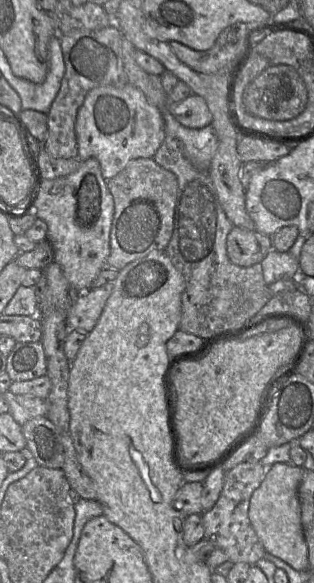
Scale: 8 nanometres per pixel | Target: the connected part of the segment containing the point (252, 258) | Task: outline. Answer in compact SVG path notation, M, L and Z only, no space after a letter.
M233 227L227 236L227 255L230 261L240 267L261 263L273 249L271 236Z

